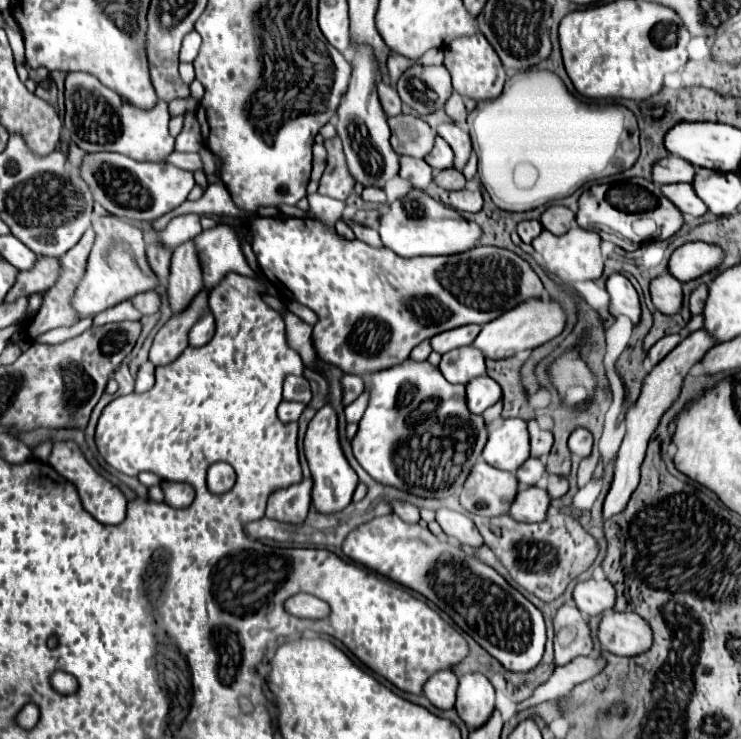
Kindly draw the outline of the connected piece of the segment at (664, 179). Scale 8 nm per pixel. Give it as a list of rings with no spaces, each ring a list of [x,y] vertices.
[[[668,155],[652,167],[654,183],[690,183],[690,179],[694,179],[694,167],[678,156]]]

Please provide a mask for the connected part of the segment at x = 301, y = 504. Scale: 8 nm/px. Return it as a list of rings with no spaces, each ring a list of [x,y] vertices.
[[[302,479],[302,483],[276,491],[276,495],[270,495],[268,499],[266,517],[280,523],[292,523],[292,525],[302,523],[310,509],[310,491],[312,491],[310,479]]]

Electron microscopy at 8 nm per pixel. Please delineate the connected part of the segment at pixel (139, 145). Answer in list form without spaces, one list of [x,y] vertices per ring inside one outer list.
[[[90,73],[66,75],[66,119],[64,129],[70,139],[88,153],[116,151],[136,161],[164,161],[174,151],[174,137],[168,133],[168,105],[158,101],[150,111],[142,111],[122,101],[118,93],[104,87]]]

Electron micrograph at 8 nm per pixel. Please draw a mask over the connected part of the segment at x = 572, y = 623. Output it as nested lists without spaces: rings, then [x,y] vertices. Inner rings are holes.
[[[562,605],[554,617],[554,661],[566,665],[578,655],[590,655],[594,641],[588,621],[580,615],[576,605]]]

